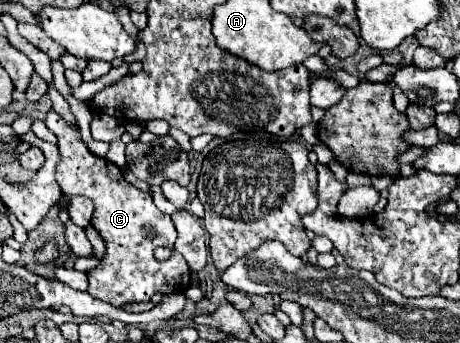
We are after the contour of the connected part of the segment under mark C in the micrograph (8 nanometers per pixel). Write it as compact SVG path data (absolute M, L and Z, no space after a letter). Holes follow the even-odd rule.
M54 110L48 112L46 126L58 138L60 162L56 168L56 182L64 194L86 196L94 202L92 226L100 232L106 244L106 254L96 268L88 272L88 290L90 296L108 302L116 308L122 308L132 302L148 302L152 294L178 294L186 292L190 286L190 268L180 252L174 250L176 228L172 218L160 212L152 196L142 192L126 182L122 170L108 162L106 158L94 156L80 138L80 132L68 126ZM154 248L170 248L172 256L164 262L158 262Z

